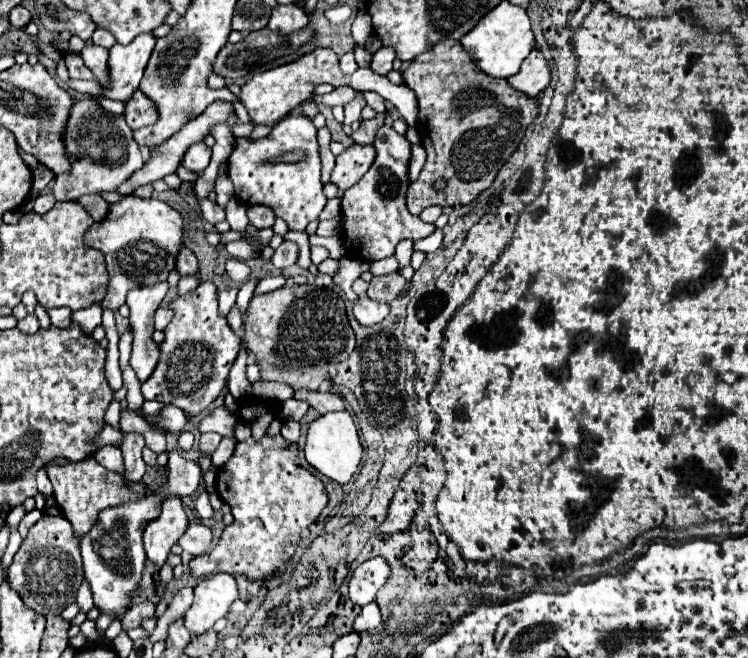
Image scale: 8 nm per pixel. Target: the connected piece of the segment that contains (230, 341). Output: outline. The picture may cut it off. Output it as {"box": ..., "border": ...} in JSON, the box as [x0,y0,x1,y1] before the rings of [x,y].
{"box":[142,282,242,416],"border":[[[200,282],[194,294],[178,296],[170,308],[176,314],[164,328],[166,340],[160,344],[162,356],[156,372],[142,384],[142,396],[146,400],[174,404],[190,416],[196,416],[222,392],[242,340],[230,330],[226,318],[218,314],[218,292],[212,282]]]}

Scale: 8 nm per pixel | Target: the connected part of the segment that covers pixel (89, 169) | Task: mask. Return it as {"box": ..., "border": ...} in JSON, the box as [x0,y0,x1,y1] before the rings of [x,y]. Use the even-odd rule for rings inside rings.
{"box":[54,100,144,200],"border":[[[76,100],[68,116],[64,130],[66,156],[70,160],[70,172],[56,176],[54,196],[56,200],[78,200],[84,194],[102,194],[116,192],[134,172],[138,172],[144,162],[140,148],[132,138],[132,130],[126,124],[124,116],[106,112],[94,100]]]}

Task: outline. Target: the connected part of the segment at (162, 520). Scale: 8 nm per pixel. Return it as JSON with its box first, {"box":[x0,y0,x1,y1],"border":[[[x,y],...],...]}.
{"box":[144,496,188,568],"border":[[[168,496],[168,500],[162,504],[162,514],[144,530],[144,552],[146,558],[156,564],[156,568],[162,568],[172,546],[186,530],[186,524],[188,516],[182,508],[182,498]]]}

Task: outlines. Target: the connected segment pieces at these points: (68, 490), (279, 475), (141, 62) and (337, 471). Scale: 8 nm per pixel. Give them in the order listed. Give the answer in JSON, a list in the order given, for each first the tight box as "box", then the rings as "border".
[{"box":[48,456,146,536],"border":[[[94,456],[82,462],[70,462],[66,466],[48,466],[48,478],[54,486],[54,498],[58,502],[60,512],[72,522],[78,536],[84,536],[94,526],[98,514],[104,508],[126,504],[128,500],[142,500],[146,496],[146,484],[124,480],[124,474],[104,470]]]},{"box":[190,436,328,582],"border":[[[264,436],[260,442],[252,438],[238,442],[232,458],[216,474],[216,490],[230,504],[234,522],[224,528],[218,546],[210,554],[190,560],[194,578],[226,572],[244,574],[250,582],[282,578],[290,564],[286,546],[300,542],[302,530],[318,520],[328,504],[328,492],[320,478],[294,462],[296,452],[284,446],[284,438]]]},{"box":[102,32,156,102],"border":[[[150,32],[136,36],[128,46],[114,44],[110,48],[110,60],[108,60],[110,80],[102,88],[102,96],[126,102],[132,96],[132,92],[138,90],[138,84],[142,80],[154,44],[156,36]]]},{"box":[304,412,364,484],"border":[[[330,412],[310,424],[304,452],[306,452],[308,464],[312,464],[320,474],[328,476],[330,480],[338,484],[348,484],[360,468],[364,448],[360,444],[358,430],[352,416],[348,412]]]}]

